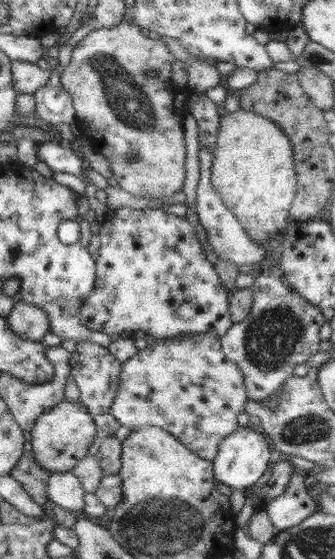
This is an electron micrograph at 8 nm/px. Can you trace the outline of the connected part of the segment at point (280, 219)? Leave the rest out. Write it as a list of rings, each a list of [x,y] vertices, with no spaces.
[[[242,108],[221,117],[217,148],[210,164],[210,181],[214,191],[218,192],[224,205],[236,215],[236,220],[240,221],[254,243],[262,245],[264,241],[272,240],[272,232],[282,230],[283,233],[288,228],[292,200],[296,198],[298,188],[298,175],[294,168],[294,146],[274,121]]]

